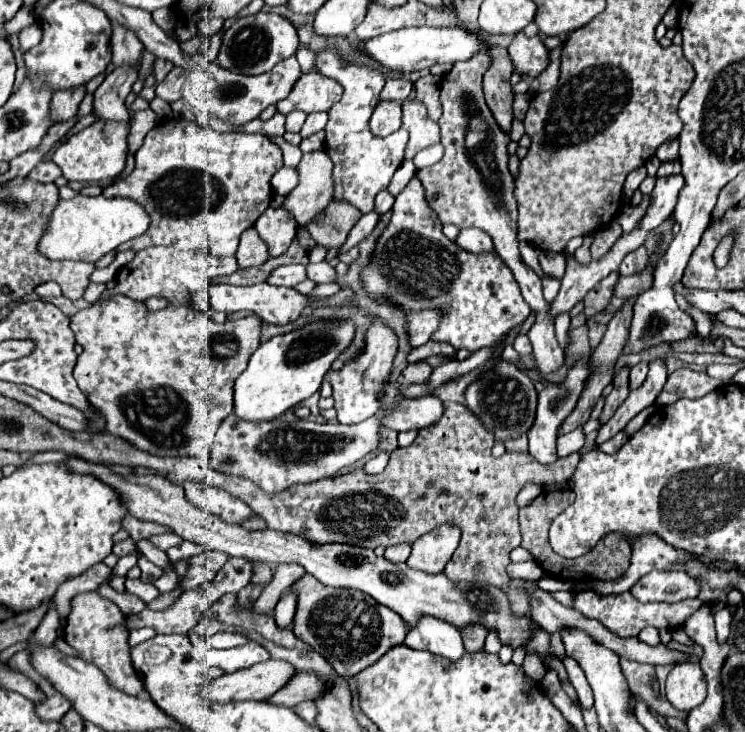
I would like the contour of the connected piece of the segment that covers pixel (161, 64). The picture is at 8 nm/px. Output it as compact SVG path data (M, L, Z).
M157 59L157 63L155 63L155 71L153 71L153 75L155 75L155 83L161 83L161 81L165 79L165 75L167 75L171 69L173 69L173 63L169 63L169 61L165 61L165 59Z

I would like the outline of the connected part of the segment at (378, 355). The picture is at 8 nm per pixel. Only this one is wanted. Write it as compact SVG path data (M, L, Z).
M373 321L367 333L367 347L363 355L347 361L341 371L329 371L329 381L333 385L333 399L335 399L335 411L337 411L339 423L353 425L375 415L375 411L379 409L379 403L377 403L377 399L381 397L379 391L389 383L387 379L391 373L395 353L397 353L397 337L393 335L393 331L379 321Z

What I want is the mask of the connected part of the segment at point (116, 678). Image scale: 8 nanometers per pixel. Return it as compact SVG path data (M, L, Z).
M97 591L79 593L71 599L71 613L64 628L64 640L81 653L81 659L95 663L107 675L113 687L129 695L139 695L143 691L143 683L129 659L129 631L125 629L123 621L125 617L113 601L103 599Z

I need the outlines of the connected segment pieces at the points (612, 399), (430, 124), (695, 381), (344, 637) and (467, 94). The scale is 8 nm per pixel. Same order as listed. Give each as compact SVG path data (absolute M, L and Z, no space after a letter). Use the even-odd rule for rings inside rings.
M625 367L625 369L621 369L615 377L613 377L613 391L607 395L607 399L605 399L605 409L603 409L603 413L599 415L599 423L603 425L605 421L609 421L609 417L617 411L617 407L627 399L627 395L629 395L629 381L627 381L627 377L629 377L629 369Z
M405 99L401 107L403 107L403 127L409 131L405 159L413 159L417 151L439 143L439 127L435 121L427 117L425 105L421 101Z
M677 369L675 373L669 375L669 379L667 379L667 383L655 403L659 407L663 407L663 405L671 405L671 403L679 401L681 397L695 399L695 397L715 391L721 385L723 383L719 379L713 379L707 373L697 373L691 369Z
M307 573L291 585L291 591L301 603L301 641L321 653L341 677L351 677L371 667L391 647L401 645L407 635L405 621L363 591L333 589Z
M487 53L475 55L469 61L455 63L451 73L443 77L441 81L441 105L443 115L437 121L441 127L441 143L445 147L445 155L439 163L419 169L417 179L421 181L425 189L425 199L429 207L437 213L441 223L453 223L459 229L461 227L481 227L487 231L493 239L495 251L499 257L507 263L507 267L513 271L515 281L521 287L521 293L525 301L529 303L531 311L535 313L535 323L529 329L527 337L533 345L533 355L537 359L537 365L543 373L557 371L563 365L563 349L559 347L555 339L555 327L553 317L549 315L549 303L543 297L541 291L541 279L537 273L523 263L517 247L517 201L513 195L515 179L507 169L509 153L507 143L509 137L497 127L485 99L483 99L483 73L491 65L491 57ZM477 115L485 121L485 129L481 135L485 135L477 145L467 143L467 133L471 129L471 117Z

